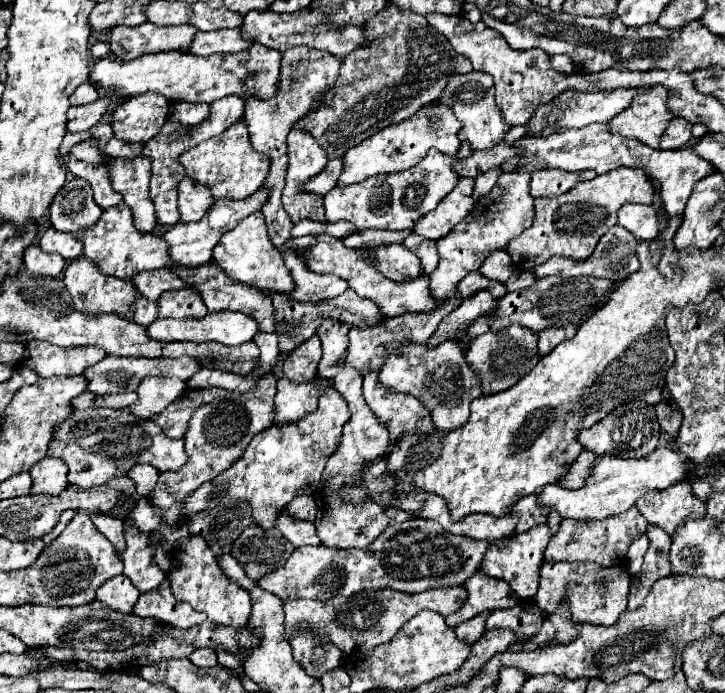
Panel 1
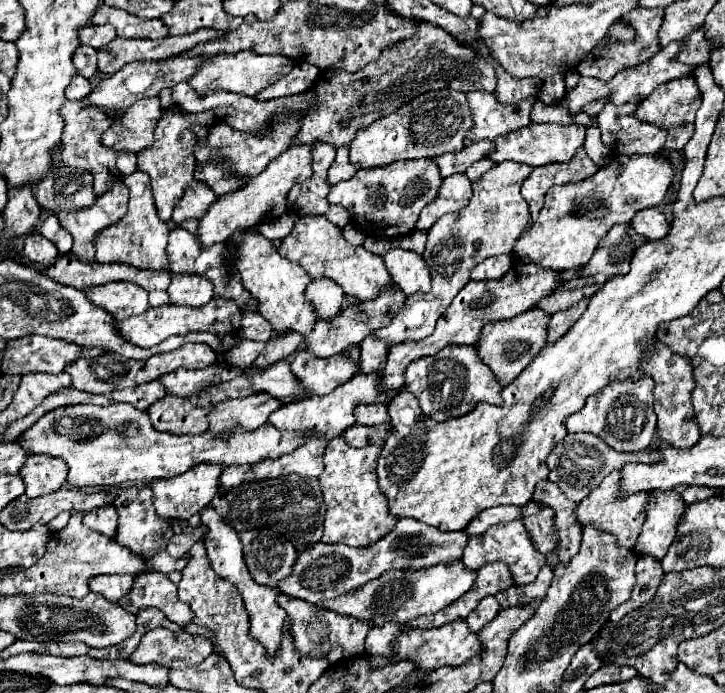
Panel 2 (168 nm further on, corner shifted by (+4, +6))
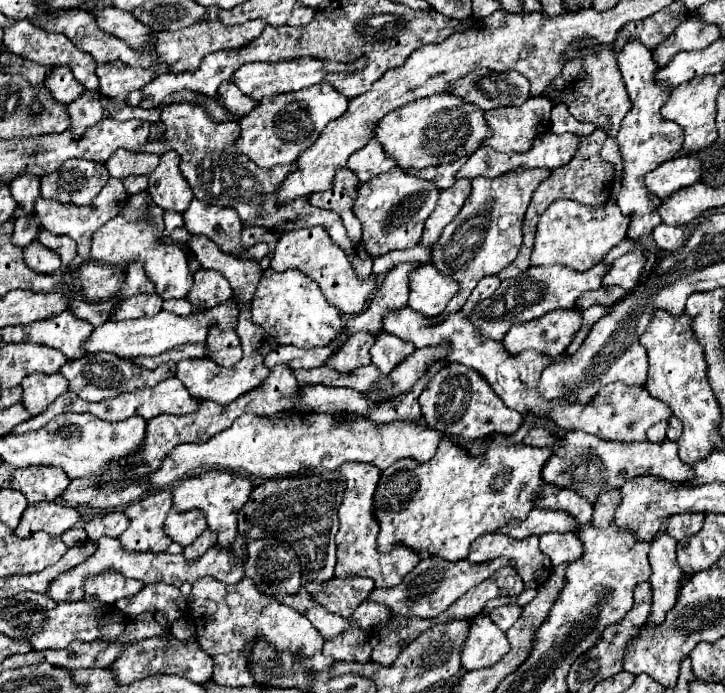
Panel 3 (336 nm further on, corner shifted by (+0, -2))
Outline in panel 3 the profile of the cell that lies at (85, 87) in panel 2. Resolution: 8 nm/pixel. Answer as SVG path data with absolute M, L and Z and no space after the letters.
M52 66L46 74L44 84L48 92L52 92L52 96L62 104L70 104L84 92L84 88L80 88L80 82L76 82L72 72L64 66Z

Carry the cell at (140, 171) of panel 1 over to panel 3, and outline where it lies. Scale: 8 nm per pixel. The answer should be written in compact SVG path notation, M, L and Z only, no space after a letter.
M148 192L132 196L124 212L120 212L120 216L112 218L96 232L92 240L90 258L98 264L116 264L116 266L126 266L130 260L140 260L144 262L146 276L154 282L156 294L162 300L186 298L194 284L194 272L188 268L186 254L178 244L164 244L162 240L158 240L160 232L164 232L162 212L164 210L152 202Z

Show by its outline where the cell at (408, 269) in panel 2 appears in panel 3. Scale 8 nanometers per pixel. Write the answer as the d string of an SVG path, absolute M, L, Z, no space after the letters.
M424 264L410 276L410 300L408 306L424 316L438 316L446 310L452 296L456 296L460 284L438 272L436 266Z

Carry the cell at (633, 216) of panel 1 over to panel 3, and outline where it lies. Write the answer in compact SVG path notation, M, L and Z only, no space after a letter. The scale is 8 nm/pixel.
M668 224L656 226L652 232L652 238L656 240L658 250L664 250L664 252L674 252L680 246L684 246L684 242L686 242L682 228L680 226L668 226Z

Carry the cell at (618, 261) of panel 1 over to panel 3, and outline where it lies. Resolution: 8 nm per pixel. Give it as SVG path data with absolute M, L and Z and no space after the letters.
M640 250L628 252L612 262L612 272L604 276L604 286L622 286L632 290L640 278L640 272L646 264L646 258Z

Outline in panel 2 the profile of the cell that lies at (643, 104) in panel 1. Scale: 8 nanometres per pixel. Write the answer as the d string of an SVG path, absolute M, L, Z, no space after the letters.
M692 76L670 80L670 82L664 82L664 84L656 86L654 92L638 104L636 118L642 120L642 122L660 126L660 128L664 128L668 132L664 150L680 150L692 138L692 132L694 132L694 114L696 114L696 108L698 108L696 100L698 98L700 98L700 90L696 88L696 82L692 80Z

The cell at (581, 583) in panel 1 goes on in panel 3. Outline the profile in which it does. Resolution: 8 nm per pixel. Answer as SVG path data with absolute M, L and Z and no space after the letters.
M544 482L540 486L534 506L548 508L548 510L566 510L572 516L576 516L580 526L592 518L592 502L588 502L584 496L576 494L570 488L560 488L560 486L548 484L548 482Z

